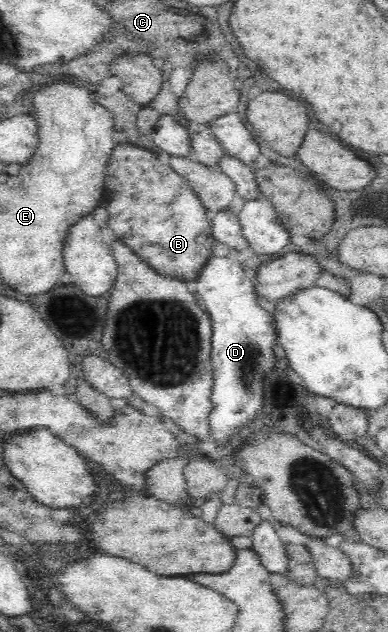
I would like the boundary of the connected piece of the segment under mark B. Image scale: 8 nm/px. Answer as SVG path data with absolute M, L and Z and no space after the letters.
M136 139L117 144L110 155L105 172L103 205L108 212L108 226L115 238L126 243L140 258L158 273L183 281L197 277L199 270L212 255L213 232L211 221L206 218L205 206L191 189L188 179L180 176L172 167L160 162L148 148L137 145Z

